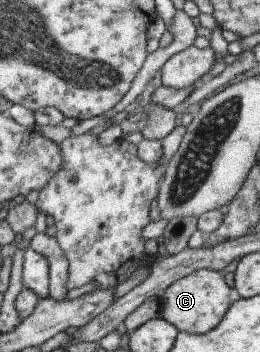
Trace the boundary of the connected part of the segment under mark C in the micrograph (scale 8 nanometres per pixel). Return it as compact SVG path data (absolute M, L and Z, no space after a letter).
M201 268L172 281L160 297L160 317L178 332L204 334L222 320L229 307L229 287L216 271Z

